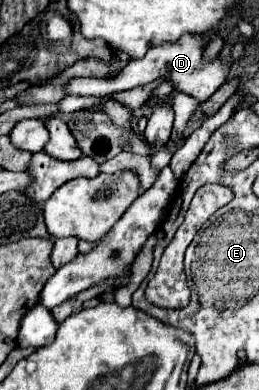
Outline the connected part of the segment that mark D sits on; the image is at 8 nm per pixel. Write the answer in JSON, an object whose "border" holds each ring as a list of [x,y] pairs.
{"border":[[[183,35],[177,43],[161,43],[161,45],[151,47],[143,59],[129,61],[129,65],[117,77],[111,77],[111,79],[73,79],[67,87],[67,91],[71,95],[113,95],[117,91],[133,89],[139,85],[149,85],[155,79],[165,79],[175,87],[175,91],[181,91],[197,101],[207,101],[227,81],[231,63],[227,59],[223,59],[221,55],[217,55],[211,61],[203,61],[205,45],[207,45],[205,35]]]}

